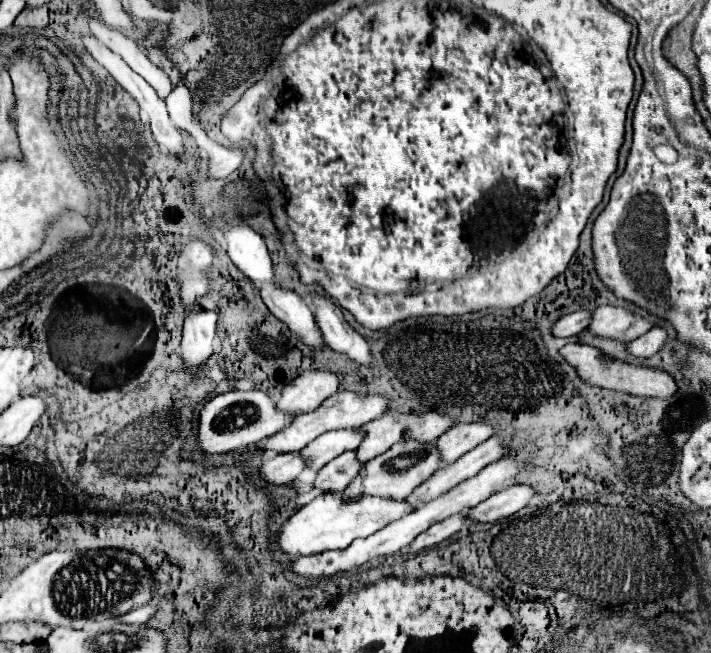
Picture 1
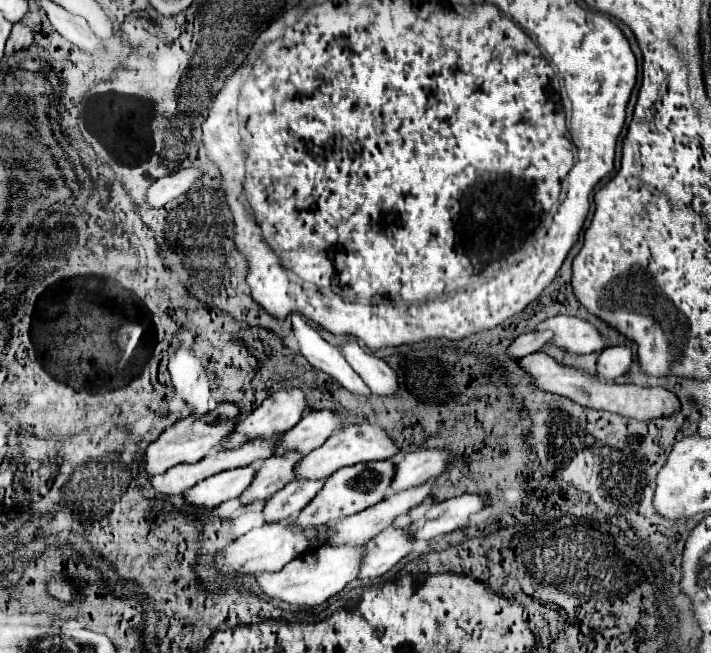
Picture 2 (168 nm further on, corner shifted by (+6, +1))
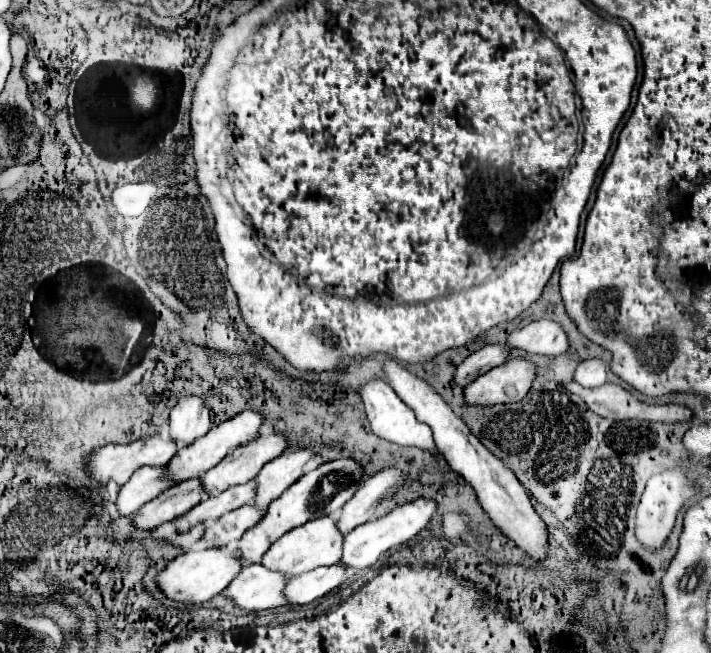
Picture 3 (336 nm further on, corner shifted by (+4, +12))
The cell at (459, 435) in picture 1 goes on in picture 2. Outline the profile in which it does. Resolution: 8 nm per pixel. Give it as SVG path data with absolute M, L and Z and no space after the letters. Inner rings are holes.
M428 447L406 453L396 461L396 475L390 487L390 495L406 487L422 485L424 481L440 475L440 471L446 469L446 459L450 459L450 451L434 451Z

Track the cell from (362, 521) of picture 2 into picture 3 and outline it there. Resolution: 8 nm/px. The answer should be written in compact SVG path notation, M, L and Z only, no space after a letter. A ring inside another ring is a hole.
M322 516L316 520L310 520L308 524L294 528L292 532L280 536L276 544L264 554L262 566L274 572L280 572L286 578L296 578L302 572L310 572L318 566L332 566L340 560L340 550L342 550L342 538L344 534L338 532L336 520L332 516Z

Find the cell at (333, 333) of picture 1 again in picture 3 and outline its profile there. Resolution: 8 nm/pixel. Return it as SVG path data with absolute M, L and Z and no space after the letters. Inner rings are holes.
M386 360L384 372L388 376L390 386L396 390L396 394L408 406L412 406L412 410L416 410L416 416L424 424L428 424L432 428L436 446L444 450L446 462L450 464L450 468L456 474L460 474L472 486L478 504L482 506L486 516L494 522L494 526L500 530L500 534L504 534L508 540L512 540L516 544L516 548L524 554L524 560L528 560L532 564L546 560L548 558L548 528L546 528L544 520L538 516L538 512L534 510L534 506L530 502L530 494L524 490L524 486L518 482L518 478L512 474L512 470L480 444L480 440L468 430L468 426L462 422L462 418L458 418L452 412L452 408L442 400L442 396L436 394L426 382L422 382L418 376L404 370L402 366L398 366L392 360Z

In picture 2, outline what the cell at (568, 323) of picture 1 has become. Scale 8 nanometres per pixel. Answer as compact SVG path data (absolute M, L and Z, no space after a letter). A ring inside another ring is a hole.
M530 331L530 333L518 335L514 339L514 343L508 347L508 355L522 359L524 355L530 355L530 353L540 351L550 339L552 339L550 331Z

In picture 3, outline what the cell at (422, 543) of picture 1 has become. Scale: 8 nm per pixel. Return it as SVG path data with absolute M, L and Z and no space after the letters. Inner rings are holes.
M338 564L328 568L322 566L308 574L302 574L284 590L288 596L288 604L308 604L312 600L318 600L356 574L356 570L342 570L342 566Z

